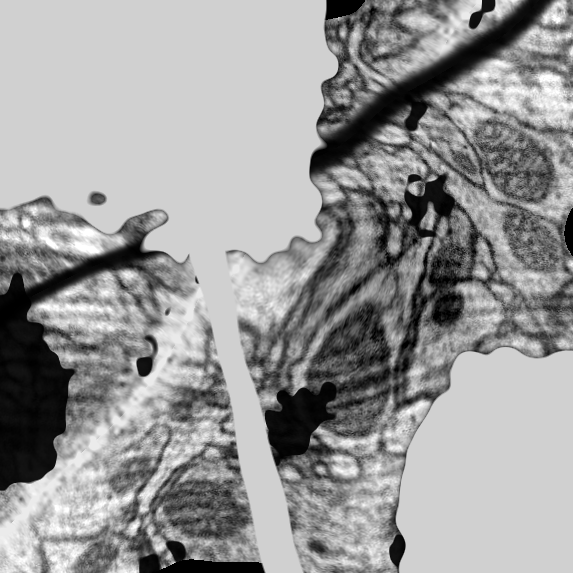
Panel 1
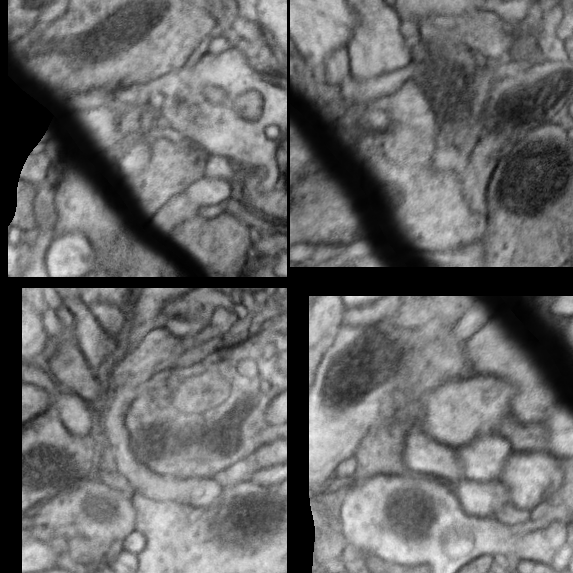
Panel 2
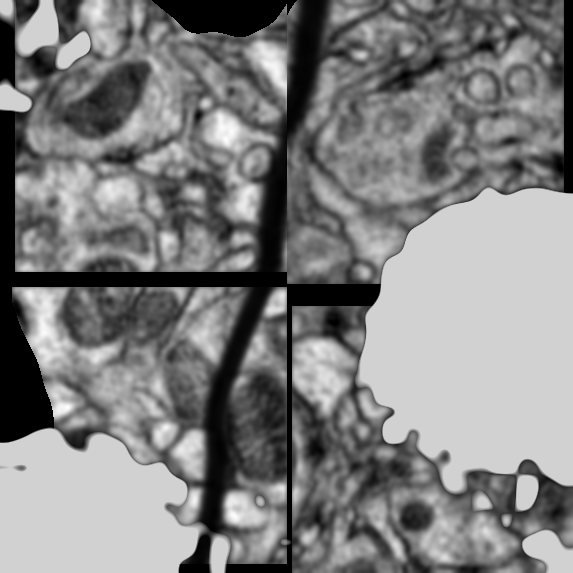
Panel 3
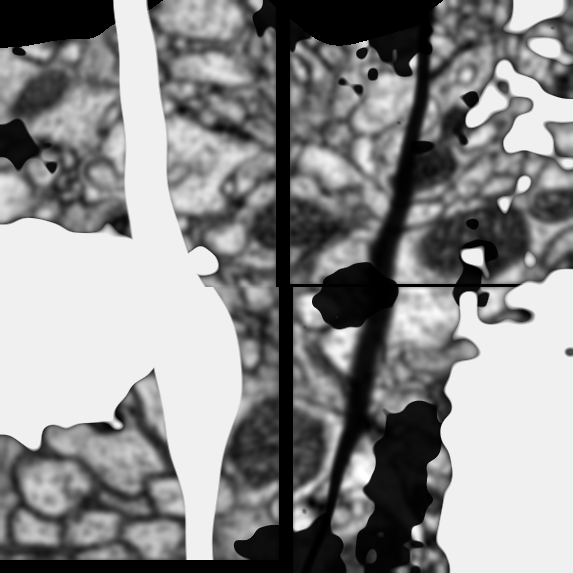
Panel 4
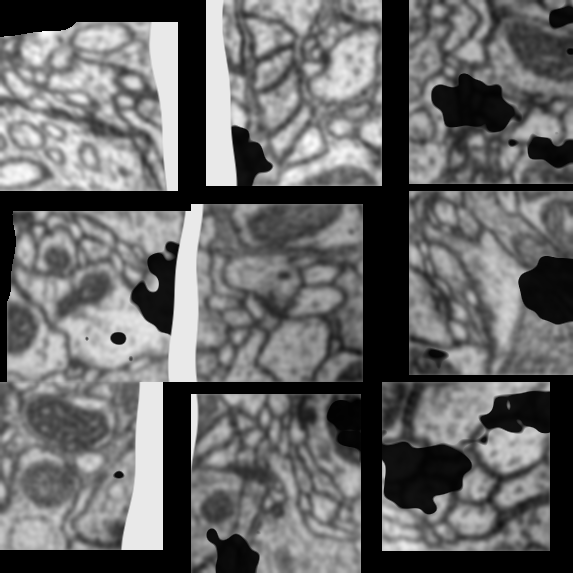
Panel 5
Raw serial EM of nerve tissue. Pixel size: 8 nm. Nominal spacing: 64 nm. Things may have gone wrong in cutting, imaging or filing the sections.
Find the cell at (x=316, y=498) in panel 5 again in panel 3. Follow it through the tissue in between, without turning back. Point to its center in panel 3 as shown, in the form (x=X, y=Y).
(x=307, y=533)

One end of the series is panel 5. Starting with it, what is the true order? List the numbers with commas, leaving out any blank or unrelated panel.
5, 3, 2, 1, 4

